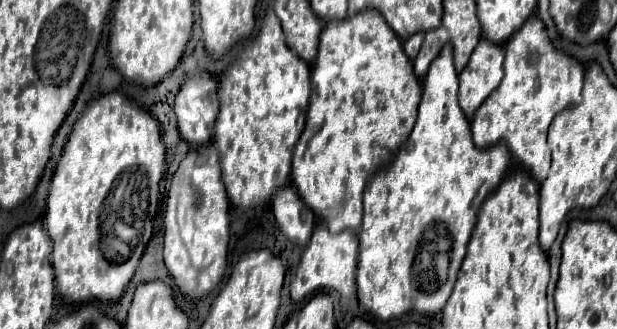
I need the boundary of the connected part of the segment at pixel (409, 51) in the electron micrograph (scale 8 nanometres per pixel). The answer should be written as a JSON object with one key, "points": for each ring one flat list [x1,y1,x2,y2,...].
{"points":[[423,32,413,34,411,38,407,38,407,40,403,42,403,50,405,50,405,54,407,54,411,60,415,60,415,54,419,54,421,42,423,42]]}

